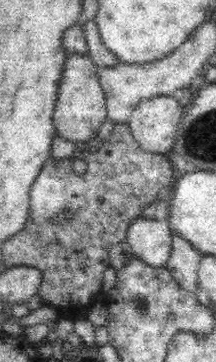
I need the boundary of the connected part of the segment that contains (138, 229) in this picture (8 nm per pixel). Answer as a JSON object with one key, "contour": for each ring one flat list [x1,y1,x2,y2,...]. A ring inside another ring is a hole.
{"contour":[[134,219,126,232,126,239,131,244,135,256,153,269,163,269,173,251,173,235,166,227,166,220]]}

